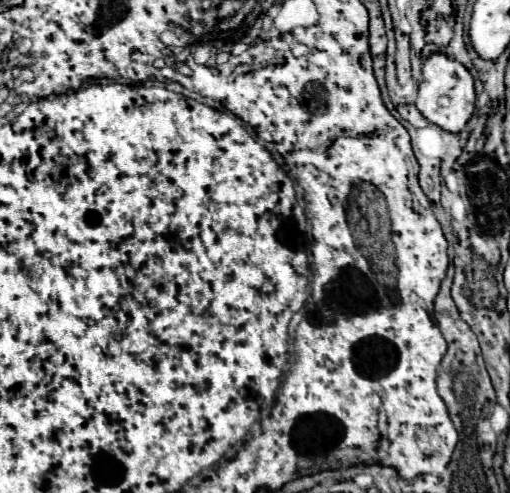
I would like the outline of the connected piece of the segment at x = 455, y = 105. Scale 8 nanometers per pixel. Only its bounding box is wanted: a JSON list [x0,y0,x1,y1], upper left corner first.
[417,54,475,132]

